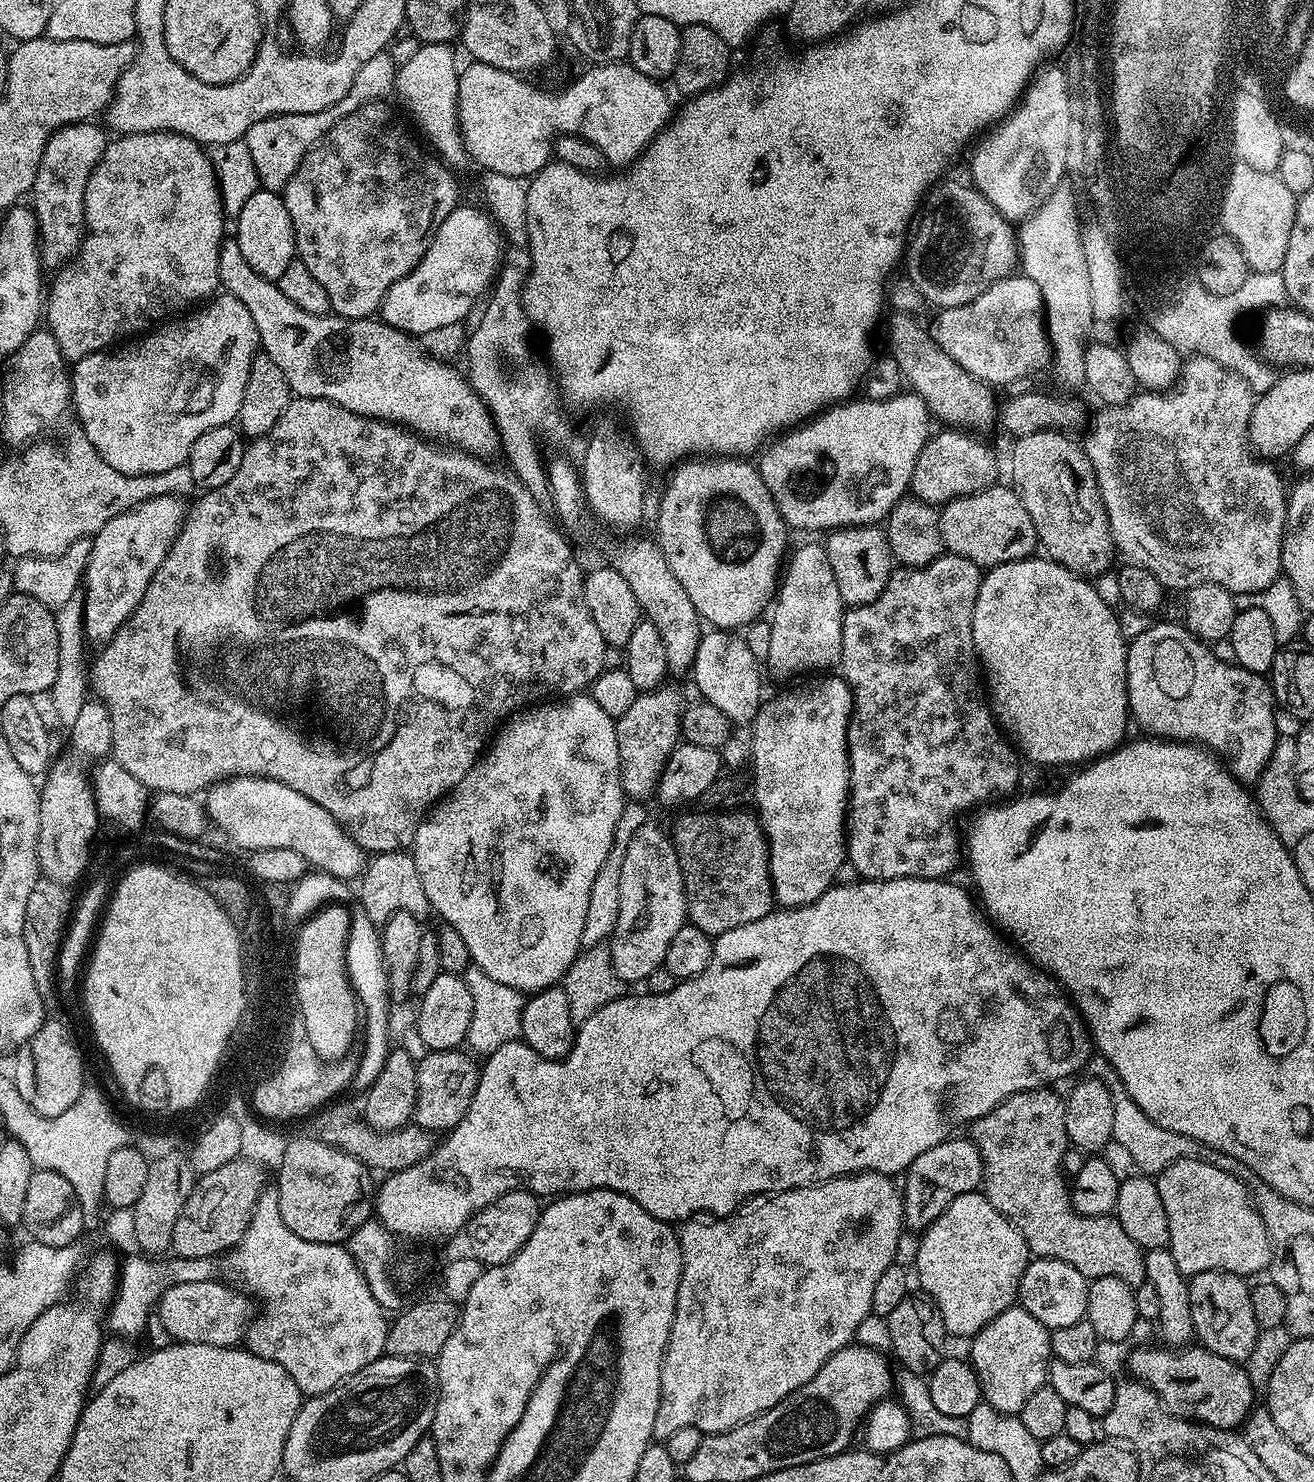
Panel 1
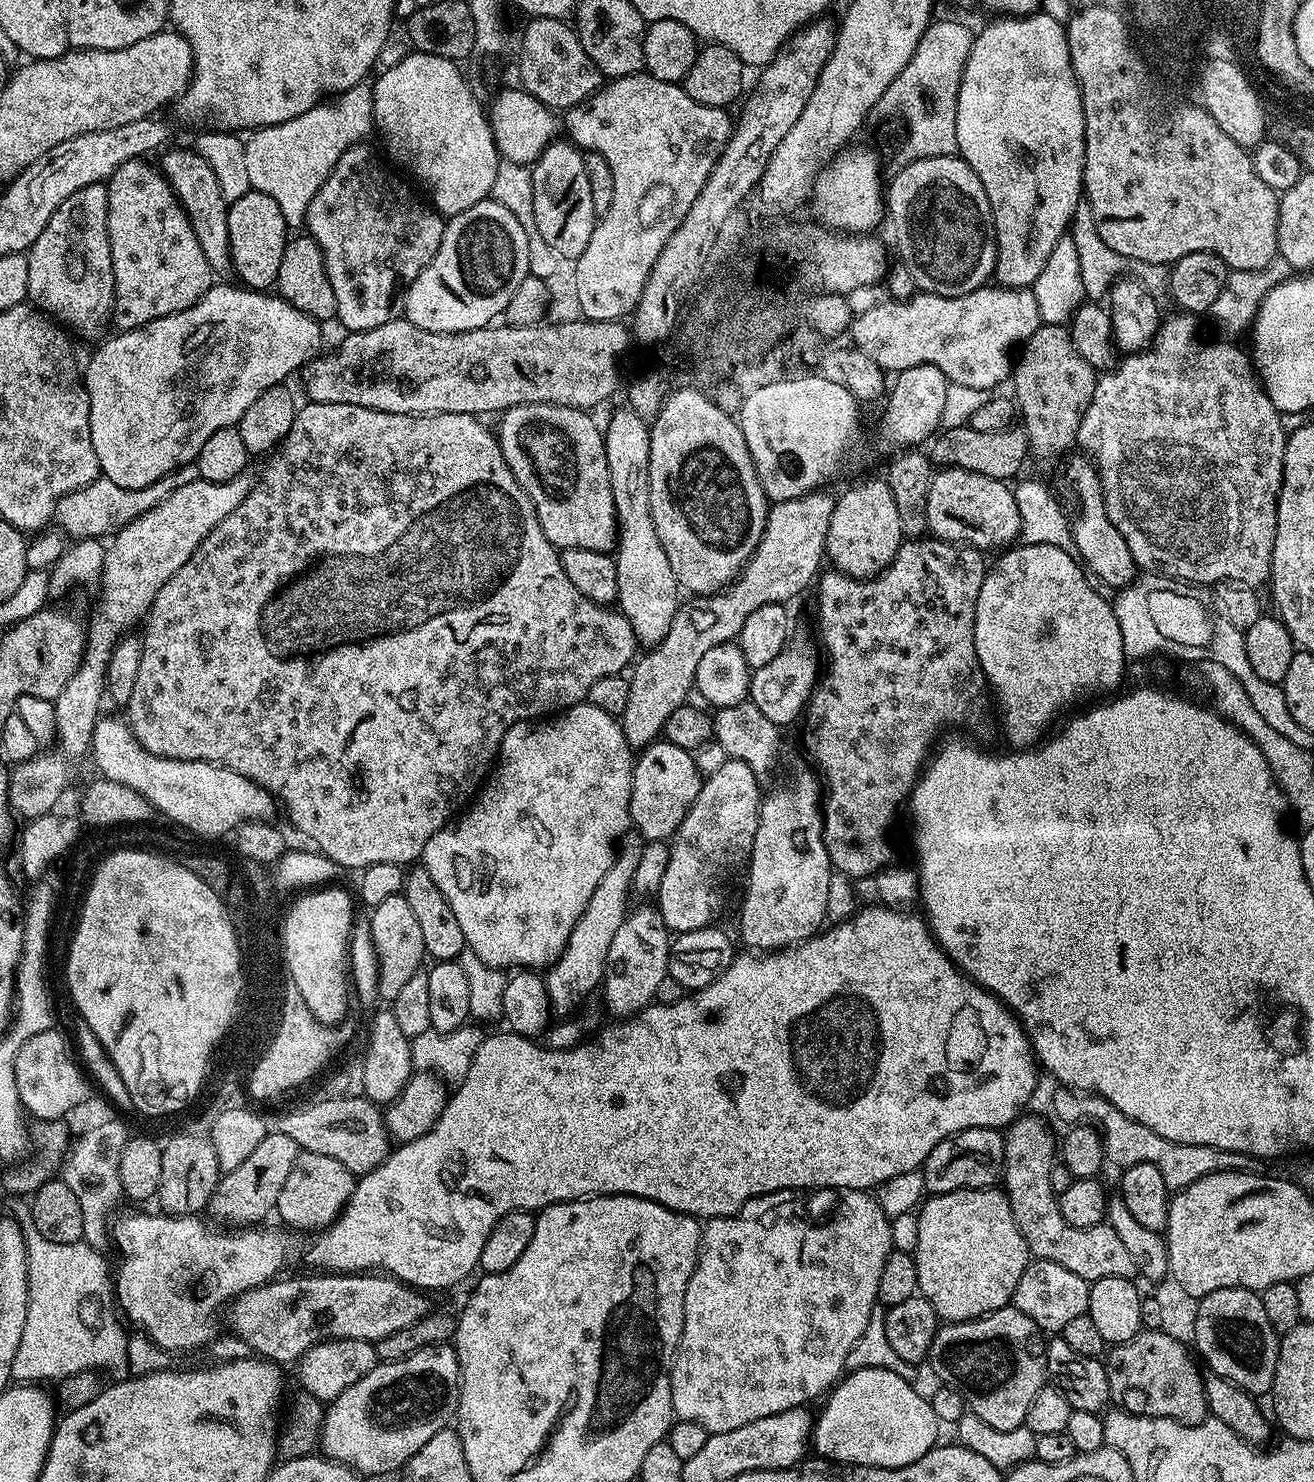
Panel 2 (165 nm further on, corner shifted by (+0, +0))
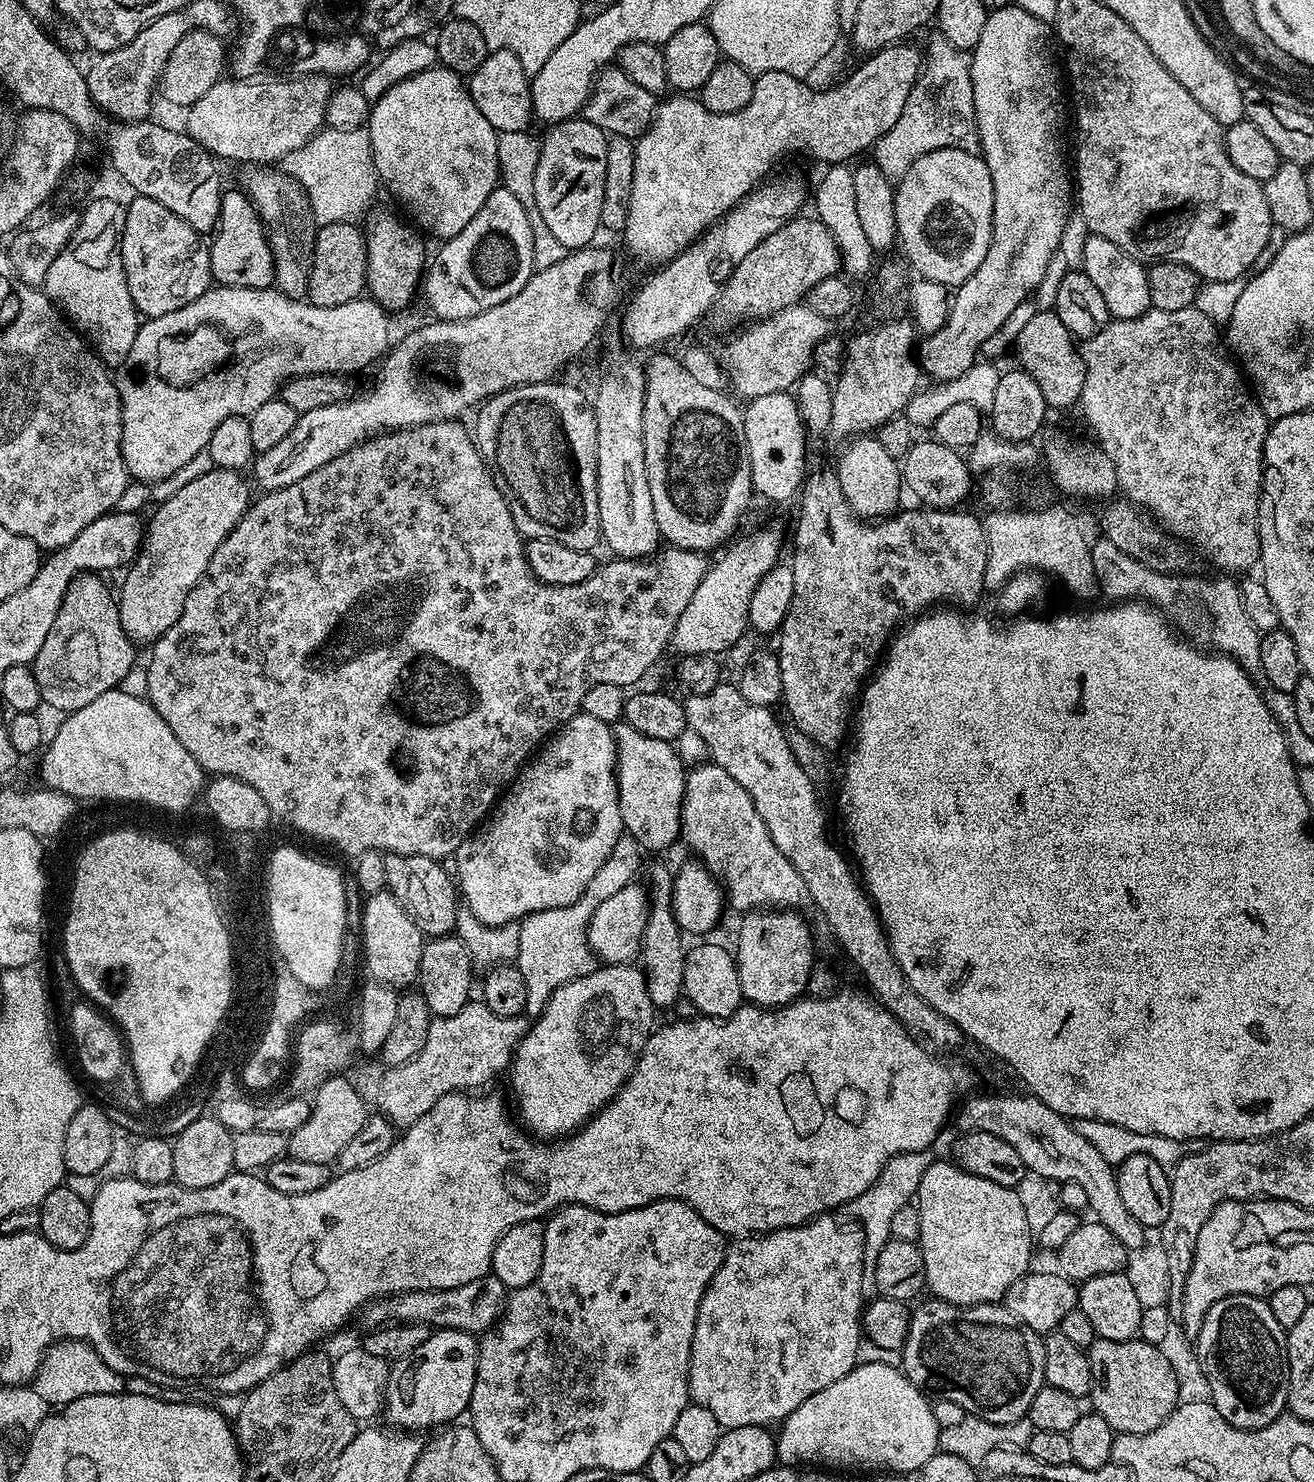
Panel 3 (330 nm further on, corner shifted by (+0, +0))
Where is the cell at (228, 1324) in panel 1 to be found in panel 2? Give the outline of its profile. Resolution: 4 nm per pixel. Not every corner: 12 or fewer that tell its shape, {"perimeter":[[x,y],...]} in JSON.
{"perimeter":[[387,1274],[277,1278],[227,1309],[285,1366],[326,1340],[375,1342],[429,1315]]}

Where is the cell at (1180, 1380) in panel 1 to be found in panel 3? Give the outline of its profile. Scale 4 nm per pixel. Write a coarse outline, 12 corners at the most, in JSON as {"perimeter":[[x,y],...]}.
{"perimeter":[[1145,1340],[1086,1350],[1091,1407],[1112,1431],[1150,1434],[1180,1380]]}

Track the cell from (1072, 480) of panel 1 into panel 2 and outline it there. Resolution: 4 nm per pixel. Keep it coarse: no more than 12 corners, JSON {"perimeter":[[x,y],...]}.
{"perimeter":[[1041,323],[1012,370],[1033,457],[1063,457],[1096,369]]}

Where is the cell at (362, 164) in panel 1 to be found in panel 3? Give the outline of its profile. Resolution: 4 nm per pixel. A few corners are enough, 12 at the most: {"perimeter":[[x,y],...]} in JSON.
{"perimeter":[[369,211],[366,292],[395,314],[426,272],[421,233]]}

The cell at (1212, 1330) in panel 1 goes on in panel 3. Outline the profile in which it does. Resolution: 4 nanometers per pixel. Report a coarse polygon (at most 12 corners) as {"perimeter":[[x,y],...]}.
{"perimeter":[[1227,1296],[1194,1342],[1230,1426],[1288,1407],[1288,1333],[1267,1299]]}

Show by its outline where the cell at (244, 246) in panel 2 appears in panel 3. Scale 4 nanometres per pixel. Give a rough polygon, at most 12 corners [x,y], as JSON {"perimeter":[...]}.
{"perimeter":[[225,191],[208,249],[213,281],[271,288],[264,223],[243,191]]}

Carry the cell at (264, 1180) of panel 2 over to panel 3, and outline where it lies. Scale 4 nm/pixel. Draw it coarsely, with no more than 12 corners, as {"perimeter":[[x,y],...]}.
{"perimeter":[[347,1075],[311,1097],[287,1155],[327,1165],[370,1115]]}

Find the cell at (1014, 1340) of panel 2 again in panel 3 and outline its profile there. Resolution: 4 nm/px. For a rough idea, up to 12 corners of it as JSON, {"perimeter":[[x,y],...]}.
{"perimeter":[[999,1303],[911,1309],[902,1371],[1009,1424],[1044,1387],[1044,1342]]}

